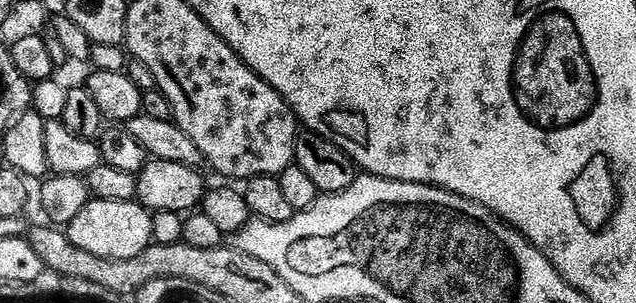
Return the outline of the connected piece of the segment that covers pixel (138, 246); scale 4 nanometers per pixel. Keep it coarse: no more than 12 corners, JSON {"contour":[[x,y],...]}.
{"contour":[[89,198],[66,225],[78,249],[126,261],[152,246],[139,201]]}

